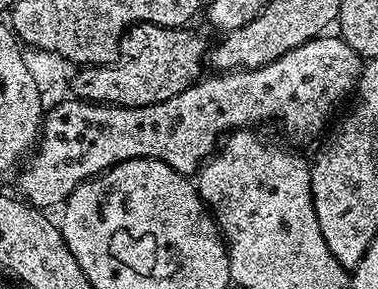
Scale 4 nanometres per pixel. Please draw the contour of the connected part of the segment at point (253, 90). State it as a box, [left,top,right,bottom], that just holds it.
[18,36,361,208]

